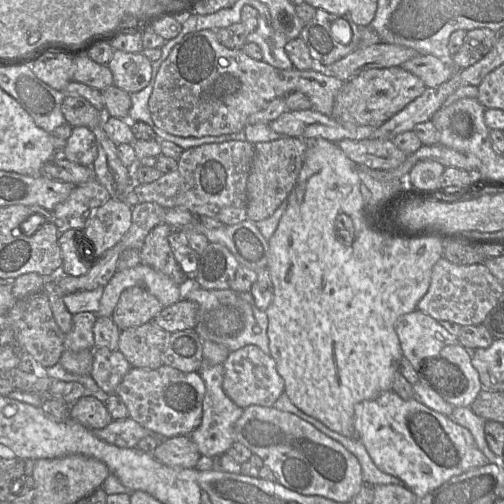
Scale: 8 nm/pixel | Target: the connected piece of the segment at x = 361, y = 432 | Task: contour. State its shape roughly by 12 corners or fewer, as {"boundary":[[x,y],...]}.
{"boundary":[[393,390],[357,403],[375,465],[418,499],[490,463],[467,428]]}

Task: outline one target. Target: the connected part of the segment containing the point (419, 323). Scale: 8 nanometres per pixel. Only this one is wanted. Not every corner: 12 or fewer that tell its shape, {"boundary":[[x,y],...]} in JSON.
{"boundary":[[419,309],[401,315],[395,330],[417,372],[457,336]]}

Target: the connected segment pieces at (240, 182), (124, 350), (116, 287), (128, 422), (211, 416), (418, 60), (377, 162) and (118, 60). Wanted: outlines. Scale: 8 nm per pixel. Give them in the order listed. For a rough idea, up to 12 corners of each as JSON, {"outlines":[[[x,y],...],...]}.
{"outlines":[[[93,129],[94,178],[133,207],[154,202],[224,225],[247,220],[254,145],[186,149],[148,184]],[[154,322],[122,330],[132,367],[157,369],[170,334]],[[140,263],[104,286],[97,316],[112,317],[121,293],[146,289],[163,308],[182,300],[179,285]],[[130,417],[113,419],[92,429],[100,440],[135,448],[155,435]],[[224,365],[199,370],[206,392],[190,437],[214,458],[236,441],[244,409],[223,390]],[[417,55],[401,66],[427,88],[437,87],[454,70],[434,55]],[[342,139],[349,159],[394,169],[407,157],[392,140]],[[115,50],[113,85],[129,94],[144,89],[152,62],[142,52]]]}

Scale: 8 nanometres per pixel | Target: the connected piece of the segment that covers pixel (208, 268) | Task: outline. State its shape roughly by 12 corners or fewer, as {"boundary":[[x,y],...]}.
{"boundary":[[209,243],[198,260],[198,286],[230,288],[239,263]]}

